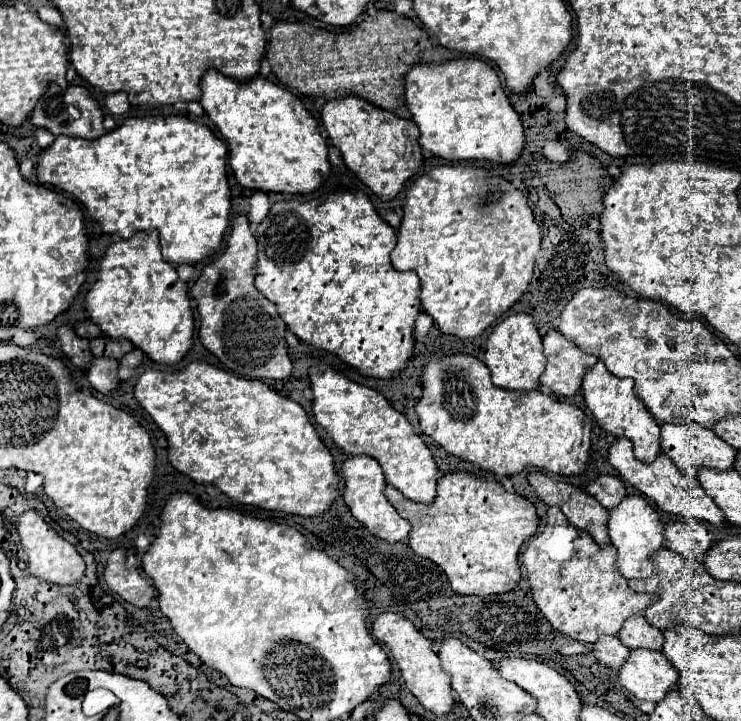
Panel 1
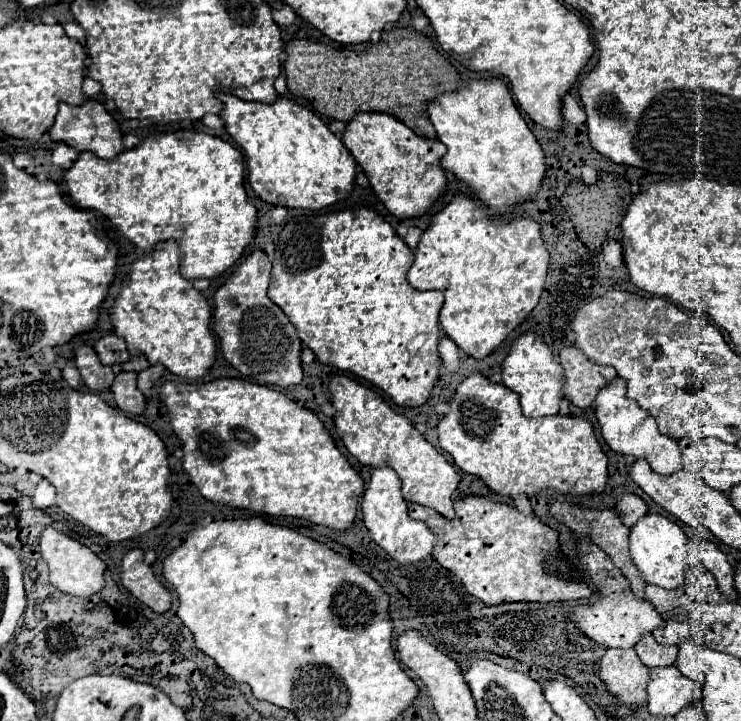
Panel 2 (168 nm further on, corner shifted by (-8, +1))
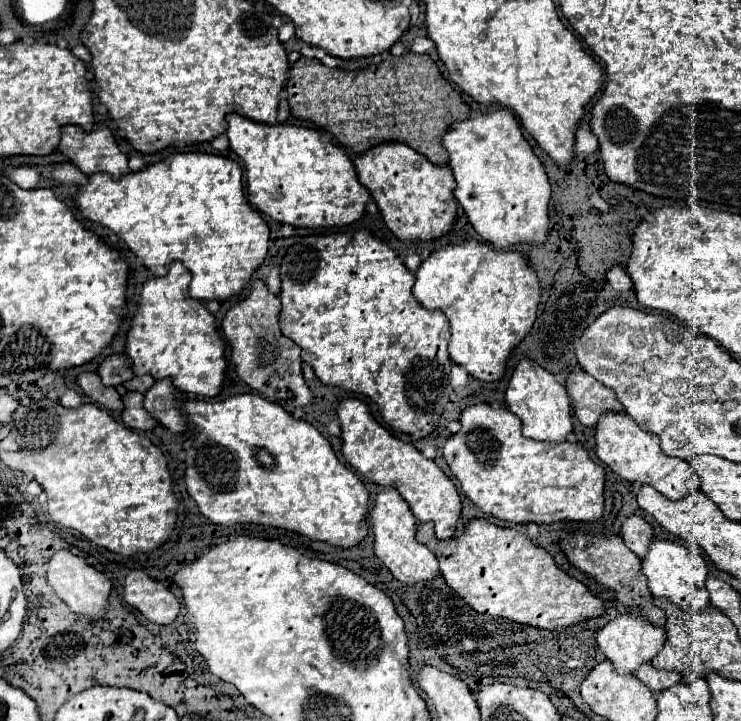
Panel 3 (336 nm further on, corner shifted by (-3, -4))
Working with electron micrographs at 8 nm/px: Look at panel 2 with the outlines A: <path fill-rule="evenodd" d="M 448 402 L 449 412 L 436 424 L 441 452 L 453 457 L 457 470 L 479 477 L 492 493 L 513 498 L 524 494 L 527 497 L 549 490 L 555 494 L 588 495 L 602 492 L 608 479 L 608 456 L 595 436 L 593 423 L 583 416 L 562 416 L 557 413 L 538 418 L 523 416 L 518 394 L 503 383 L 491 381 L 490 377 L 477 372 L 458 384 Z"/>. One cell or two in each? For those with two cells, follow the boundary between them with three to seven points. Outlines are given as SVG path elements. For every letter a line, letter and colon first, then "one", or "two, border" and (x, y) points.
A: one

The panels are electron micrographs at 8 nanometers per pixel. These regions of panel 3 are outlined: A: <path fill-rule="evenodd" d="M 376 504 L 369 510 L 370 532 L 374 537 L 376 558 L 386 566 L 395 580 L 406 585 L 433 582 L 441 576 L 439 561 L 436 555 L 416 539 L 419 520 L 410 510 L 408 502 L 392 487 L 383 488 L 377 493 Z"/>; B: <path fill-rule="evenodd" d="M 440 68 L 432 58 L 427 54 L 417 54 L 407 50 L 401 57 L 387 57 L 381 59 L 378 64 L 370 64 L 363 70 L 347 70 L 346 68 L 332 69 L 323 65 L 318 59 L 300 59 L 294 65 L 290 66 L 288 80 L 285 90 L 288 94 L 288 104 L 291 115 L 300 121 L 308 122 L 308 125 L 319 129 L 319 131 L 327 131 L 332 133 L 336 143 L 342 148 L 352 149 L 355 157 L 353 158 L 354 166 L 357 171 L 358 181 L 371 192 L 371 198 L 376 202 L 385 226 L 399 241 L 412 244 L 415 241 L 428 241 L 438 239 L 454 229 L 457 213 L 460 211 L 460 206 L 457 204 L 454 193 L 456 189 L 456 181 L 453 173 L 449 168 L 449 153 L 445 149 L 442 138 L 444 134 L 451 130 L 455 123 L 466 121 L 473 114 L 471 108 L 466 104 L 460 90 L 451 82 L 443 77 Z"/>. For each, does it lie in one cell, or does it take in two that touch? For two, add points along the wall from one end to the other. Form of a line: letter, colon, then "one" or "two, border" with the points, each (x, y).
A: one
B: two, border (355, 156), (372, 146), (396, 141), (407, 144), (434, 164), (448, 166)

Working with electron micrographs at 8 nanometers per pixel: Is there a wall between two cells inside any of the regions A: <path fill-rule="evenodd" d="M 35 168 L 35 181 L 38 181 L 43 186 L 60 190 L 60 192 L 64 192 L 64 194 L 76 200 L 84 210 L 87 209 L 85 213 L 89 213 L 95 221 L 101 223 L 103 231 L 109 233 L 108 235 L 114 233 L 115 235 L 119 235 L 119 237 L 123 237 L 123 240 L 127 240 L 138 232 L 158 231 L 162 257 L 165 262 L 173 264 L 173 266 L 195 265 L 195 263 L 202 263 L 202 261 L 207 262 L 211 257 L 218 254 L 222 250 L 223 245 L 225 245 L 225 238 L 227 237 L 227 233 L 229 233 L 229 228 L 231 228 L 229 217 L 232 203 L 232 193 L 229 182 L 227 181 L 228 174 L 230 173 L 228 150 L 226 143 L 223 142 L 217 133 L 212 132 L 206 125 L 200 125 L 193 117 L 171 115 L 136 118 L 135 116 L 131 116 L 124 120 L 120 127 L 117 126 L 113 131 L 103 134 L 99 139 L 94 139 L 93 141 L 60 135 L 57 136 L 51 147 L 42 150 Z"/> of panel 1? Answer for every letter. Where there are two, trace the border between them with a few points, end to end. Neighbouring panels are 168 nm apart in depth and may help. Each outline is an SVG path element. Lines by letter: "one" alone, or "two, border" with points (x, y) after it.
A: one

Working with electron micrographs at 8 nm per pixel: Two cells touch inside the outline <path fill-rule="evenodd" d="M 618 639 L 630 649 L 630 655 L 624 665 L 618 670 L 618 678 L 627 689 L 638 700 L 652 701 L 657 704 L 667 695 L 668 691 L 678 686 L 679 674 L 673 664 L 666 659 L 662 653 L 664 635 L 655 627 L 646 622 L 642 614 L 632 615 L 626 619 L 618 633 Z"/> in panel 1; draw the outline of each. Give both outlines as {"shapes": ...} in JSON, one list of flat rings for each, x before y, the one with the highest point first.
{"shapes":[[[642,614,626,619,618,633,618,639,630,650,648,649,662,652,664,635,646,622]],[[630,650,627,661,617,672,623,688,638,700,657,704,678,686,679,674,659,651]]]}

